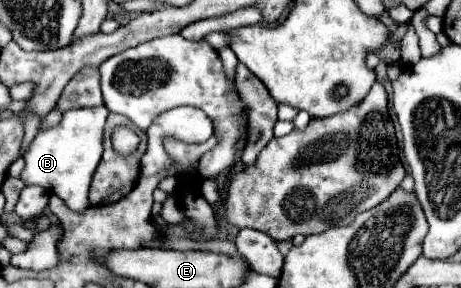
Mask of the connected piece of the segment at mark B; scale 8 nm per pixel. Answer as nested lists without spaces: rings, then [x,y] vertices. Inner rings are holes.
[[[105,105],[65,111],[59,125],[51,129],[43,129],[35,135],[35,139],[31,141],[31,145],[23,155],[25,169],[21,171],[19,179],[25,185],[39,185],[49,193],[55,193],[75,211],[87,209],[89,207],[87,193],[89,193],[91,177],[103,153],[101,143],[103,143],[103,125],[107,115],[109,115],[109,109]]]

